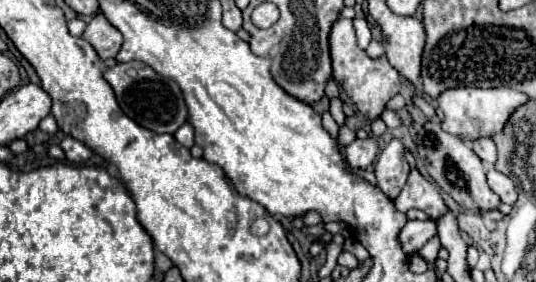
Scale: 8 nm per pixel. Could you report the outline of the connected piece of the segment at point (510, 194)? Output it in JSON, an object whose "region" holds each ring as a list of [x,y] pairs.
{"region":[[[491,169],[491,171],[487,173],[487,185],[491,187],[493,193],[499,195],[501,203],[513,205],[513,203],[517,201],[517,189],[515,189],[515,183],[513,183],[507,175],[503,175],[503,173]]]}

